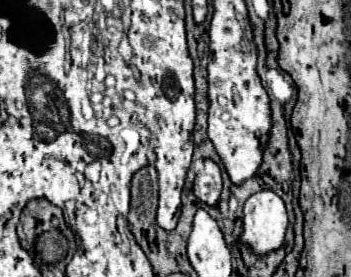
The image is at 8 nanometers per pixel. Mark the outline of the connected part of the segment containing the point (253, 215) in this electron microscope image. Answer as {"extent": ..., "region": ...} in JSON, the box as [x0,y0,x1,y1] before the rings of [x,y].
{"extent":[238,189,288,255],"region":[[[271,189],[253,193],[243,207],[243,231],[238,239],[239,244],[246,244],[255,255],[268,255],[283,246],[288,226],[288,215],[283,199]]]}

